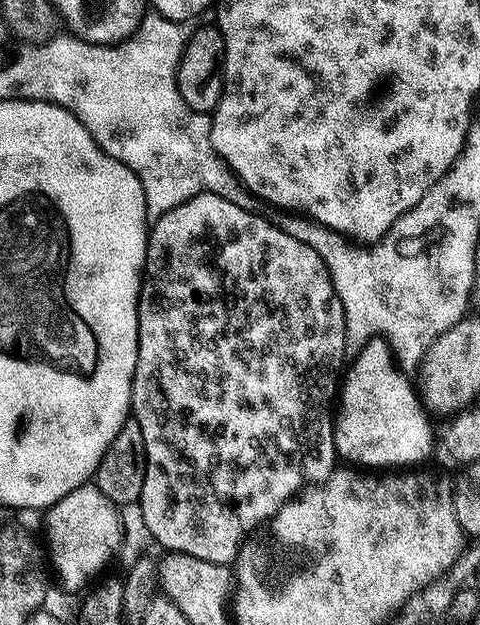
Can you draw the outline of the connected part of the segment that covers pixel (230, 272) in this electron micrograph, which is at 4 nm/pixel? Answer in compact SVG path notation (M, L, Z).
M205 191L199 195L194 195L188 201L181 203L176 209L164 213L159 219L153 220L148 231L148 242L146 244L146 265L144 268L145 279L142 291L138 295L138 360L136 361L136 373L134 374L134 392L130 394L130 406L132 417L139 423L143 430L144 445L146 446L147 469L144 477L143 491L140 504L143 509L144 525L148 527L155 544L160 545L167 552L179 551L192 557L200 557L200 561L212 561L213 563L233 564L234 558L238 556L238 549L244 542L244 534L256 529L260 523L265 524L271 516L275 515L287 501L294 498L303 490L304 484L309 481L317 485L326 479L331 471L336 467L336 452L334 449L334 420L336 415L335 400L340 394L340 372L347 362L346 351L346 314L342 308L340 297L334 288L334 282L330 280L328 269L316 253L316 249L308 249L304 241L296 241L277 222L269 223L262 215L257 215L254 211L249 211L242 203L233 203L219 195L213 195L211 191Z

